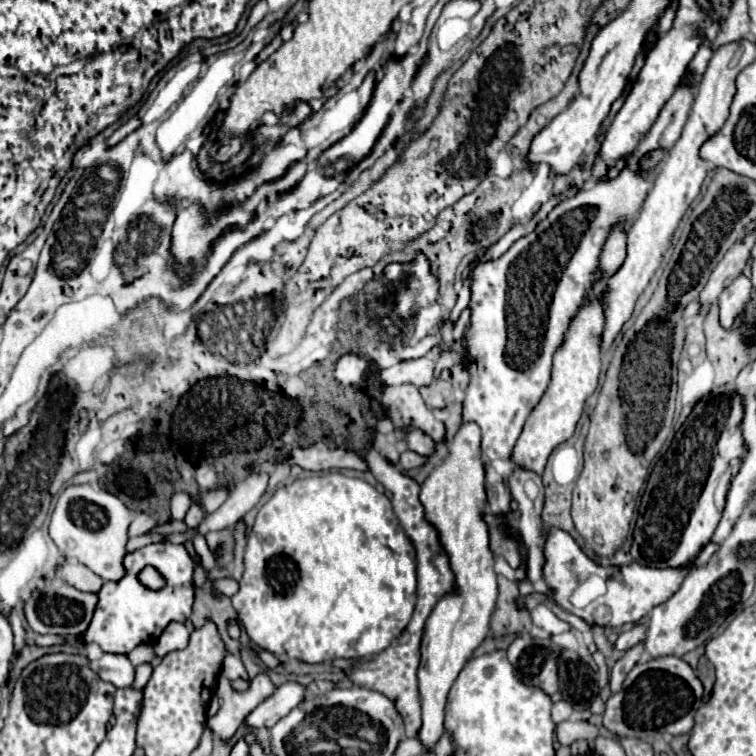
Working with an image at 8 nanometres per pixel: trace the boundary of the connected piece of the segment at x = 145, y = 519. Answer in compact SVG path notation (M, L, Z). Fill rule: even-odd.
M136 514L134 520L128 526L128 536L140 536L146 534L148 530L152 530L156 526L156 520L148 514Z

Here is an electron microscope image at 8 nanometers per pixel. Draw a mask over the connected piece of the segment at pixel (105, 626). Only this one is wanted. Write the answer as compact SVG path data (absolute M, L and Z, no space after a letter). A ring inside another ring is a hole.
M154 542L148 544L140 550L128 552L124 556L124 578L118 582L104 582L104 586L98 590L98 604L94 610L94 616L86 628L86 632L82 634L82 644L98 644L104 652L112 652L112 654L128 654L130 650L134 650L138 644L154 644L158 640L158 636L162 634L162 630L172 622L184 622L190 616L192 610L192 600L194 600L194 584L192 584L192 572L194 572L194 562L188 554L188 550L184 548L184 544L170 544L170 542ZM152 566L160 572L160 576L166 580L166 584L160 590L150 590L146 588L140 580L138 574L146 568Z

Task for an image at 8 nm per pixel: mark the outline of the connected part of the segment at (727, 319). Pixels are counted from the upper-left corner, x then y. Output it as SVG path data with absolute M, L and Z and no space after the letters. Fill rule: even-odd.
M740 274L720 296L720 322L724 328L730 328L734 318L744 314L744 308L752 296L752 282L744 274Z

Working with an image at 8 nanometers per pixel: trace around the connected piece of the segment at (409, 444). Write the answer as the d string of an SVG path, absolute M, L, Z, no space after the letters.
M412 430L412 432L404 434L402 442L404 442L406 448L418 452L420 456L430 456L434 452L434 440L420 430Z

